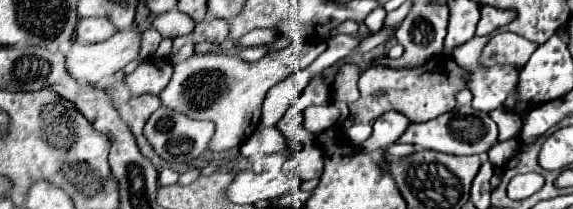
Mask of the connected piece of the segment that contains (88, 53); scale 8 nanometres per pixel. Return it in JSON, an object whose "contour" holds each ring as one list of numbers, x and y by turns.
{"contour":[[119,31,103,43,73,43,67,53,67,73,81,85,95,85,139,55,139,33]]}

